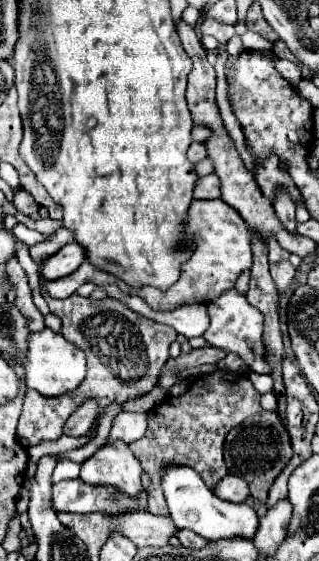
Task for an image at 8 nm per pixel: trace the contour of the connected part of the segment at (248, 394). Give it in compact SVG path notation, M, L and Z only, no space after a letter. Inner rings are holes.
M217 369L215 373L199 377L199 381L193 381L187 395L167 397L161 405L149 411L147 433L139 441L131 443L131 451L141 461L143 471L147 471L153 479L151 489L147 489L151 513L169 513L167 503L163 499L163 489L157 481L161 465L189 465L203 477L209 489L215 487L217 479L223 479L227 475L227 467L223 463L225 435L229 433L229 429L241 425L247 417L253 417L263 411L259 399L261 395L255 391L249 377L235 371Z

